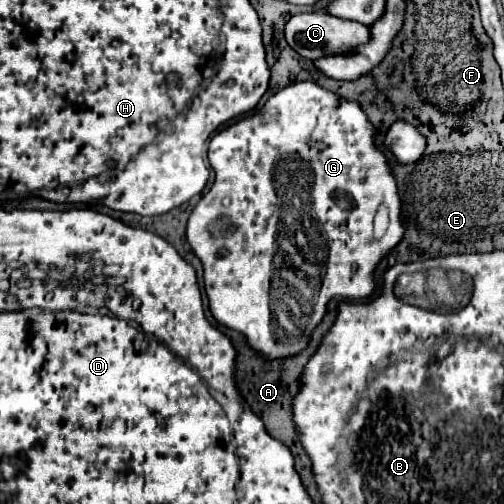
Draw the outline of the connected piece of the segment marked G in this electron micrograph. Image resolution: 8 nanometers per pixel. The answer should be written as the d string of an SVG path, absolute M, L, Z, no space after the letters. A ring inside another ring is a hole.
M303 81L303 83L293 83L293 85L277 91L275 95L271 95L267 99L267 103L261 109L257 109L255 113L249 113L249 115L241 117L239 121L227 125L225 129L219 131L219 135L215 135L211 139L209 163L215 169L215 183L209 189L209 193L203 195L203 199L193 207L189 221L187 221L185 237L187 237L193 253L203 263L205 291L209 297L211 315L215 317L215 321L219 325L225 325L229 329L239 331L241 335L245 335L249 347L253 351L257 351L265 361L275 361L275 359L285 361L285 359L293 357L297 351L307 349L309 337L311 337L313 329L317 327L317 323L321 321L321 317L325 315L327 303L331 299L355 301L355 299L365 299L365 297L373 295L373 291L375 291L373 271L375 271L377 263L383 259L383 255L387 255L393 247L399 245L399 239L403 239L405 227L401 221L401 197L397 193L397 181L395 181L395 175L391 173L389 159L385 157L385 153L375 143L375 135L377 135L377 127L371 125L371 121L367 119L365 111L361 109L361 105L357 101L347 101L347 99L319 87L317 83ZM381 203L385 203L389 207L389 219L391 221L389 221L387 233L381 239L375 239L373 237L373 217L375 217L377 207ZM299 215L301 215L301 219L311 219L311 221L315 219L315 223L299 223ZM213 217L227 217L227 221L233 223L237 229L229 237L213 237L209 233Z

